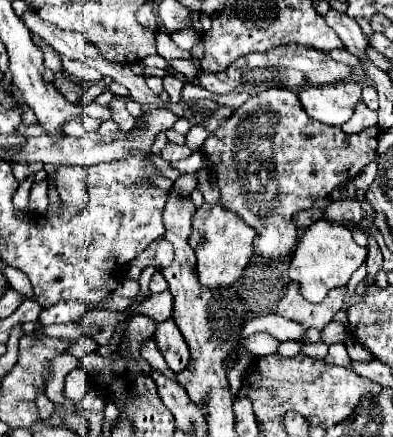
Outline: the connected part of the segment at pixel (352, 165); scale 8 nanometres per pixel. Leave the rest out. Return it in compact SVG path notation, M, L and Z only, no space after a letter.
M269 88L249 98L229 120L221 122L221 128L205 140L203 150L211 170L215 170L217 184L221 188L221 204L225 204L225 208L233 208L233 212L237 212L259 232L255 252L261 250L261 254L271 260L287 260L297 246L297 228L291 222L291 216L309 208L315 200L329 196L333 188L353 180L369 162L373 162L377 158L377 136L377 126L365 128L359 134L345 134L341 126L329 126L313 120L301 108L301 102L293 90Z

